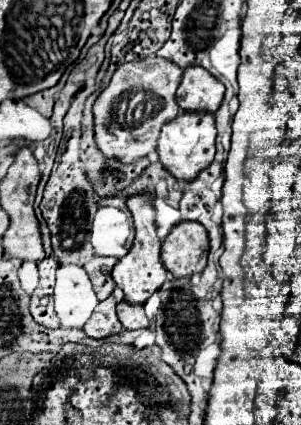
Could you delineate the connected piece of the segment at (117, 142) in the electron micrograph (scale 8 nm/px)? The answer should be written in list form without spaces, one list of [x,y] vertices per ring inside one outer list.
[[[156,55],[122,63],[114,71],[108,87],[94,103],[94,137],[104,157],[128,165],[156,151],[162,125],[180,113],[180,107],[176,105],[176,89],[182,73],[184,71],[176,63]]]

